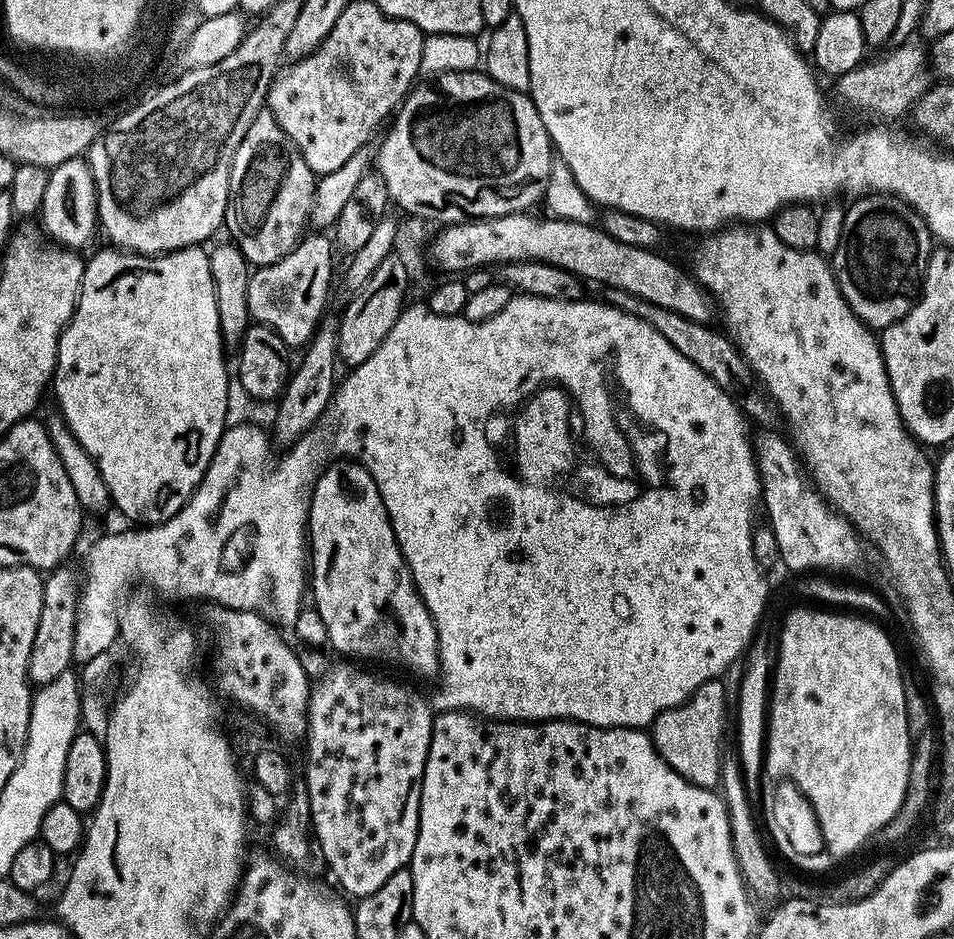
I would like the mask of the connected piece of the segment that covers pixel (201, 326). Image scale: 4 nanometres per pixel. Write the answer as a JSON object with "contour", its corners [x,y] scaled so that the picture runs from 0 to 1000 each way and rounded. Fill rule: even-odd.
{"contour":[[[109,262],[106,268],[99,269],[94,275],[91,274],[88,295],[84,301],[84,318],[80,321],[80,331],[75,334],[75,342],[67,348],[67,354],[63,358],[57,397],[59,426],[63,429],[62,442],[66,443],[67,448],[73,454],[78,466],[86,471],[94,488],[99,488],[103,501],[107,501],[107,509],[111,513],[119,541],[123,541],[128,548],[144,554],[142,557],[147,560],[174,556],[182,552],[182,547],[187,547],[191,539],[195,539],[195,535],[212,513],[224,488],[224,479],[240,450],[239,388],[235,384],[237,367],[231,356],[225,302],[221,296],[218,276],[219,269],[210,262],[188,264],[186,268],[173,268],[166,273],[149,273],[146,268]]]}

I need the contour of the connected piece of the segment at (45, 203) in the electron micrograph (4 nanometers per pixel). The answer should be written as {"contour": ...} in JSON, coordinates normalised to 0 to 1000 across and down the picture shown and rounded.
{"contour":[[[91,169],[67,171],[51,182],[48,208],[44,210],[40,227],[40,239],[60,261],[72,266],[84,266],[96,250],[102,250],[101,199]]]}

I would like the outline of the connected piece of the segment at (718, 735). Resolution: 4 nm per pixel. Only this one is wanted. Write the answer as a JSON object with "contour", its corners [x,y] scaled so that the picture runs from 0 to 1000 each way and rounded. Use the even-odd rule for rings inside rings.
{"contour":[[[752,722],[732,731],[732,735],[727,735],[718,750],[690,759],[681,772],[681,783],[692,806],[711,824],[715,824],[715,829],[719,829],[722,835],[733,839],[749,840],[755,834],[755,796],[759,792],[759,726]]]}

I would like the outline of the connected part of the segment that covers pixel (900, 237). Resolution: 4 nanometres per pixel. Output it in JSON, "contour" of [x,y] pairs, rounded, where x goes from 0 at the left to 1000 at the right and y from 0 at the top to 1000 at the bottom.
{"contour":[[[906,207],[897,213],[893,218],[888,218],[885,228],[885,240],[883,241],[883,258],[878,258],[878,266],[870,274],[872,289],[876,292],[876,299],[883,309],[883,313],[887,317],[887,322],[891,326],[891,330],[895,330],[898,339],[910,346],[915,351],[926,351],[932,349],[937,343],[944,341],[947,337],[956,329],[960,323],[969,300],[969,289],[973,286],[973,277],[977,274],[979,267],[979,252],[975,244],[971,241],[971,236],[964,231],[960,225],[952,218],[948,213],[940,213],[937,209],[928,209],[926,207]]]}

